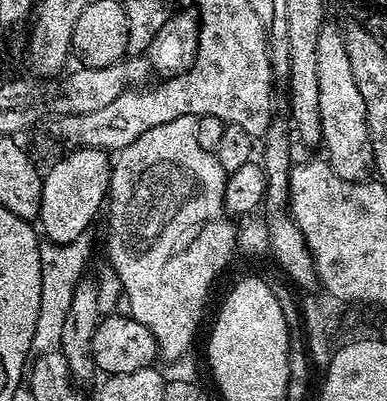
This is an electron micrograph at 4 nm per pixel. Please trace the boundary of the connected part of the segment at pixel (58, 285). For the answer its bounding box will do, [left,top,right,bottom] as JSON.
[31,237,90,355]

